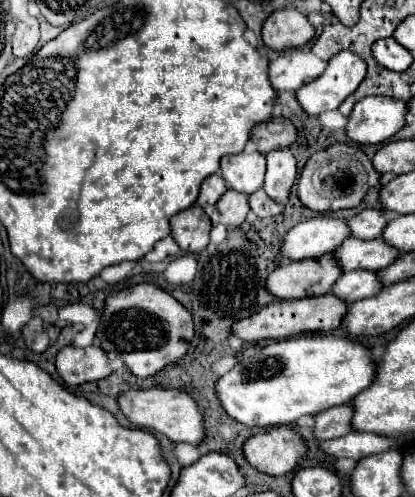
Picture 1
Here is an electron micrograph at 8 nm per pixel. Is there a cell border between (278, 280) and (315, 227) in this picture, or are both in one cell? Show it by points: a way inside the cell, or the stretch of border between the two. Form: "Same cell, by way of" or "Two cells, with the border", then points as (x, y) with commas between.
Two cells, with the border (284, 261), (295, 262), (298, 260), (308, 258), (319, 258), (320, 256), (326, 254), (326, 252), (335, 252)

